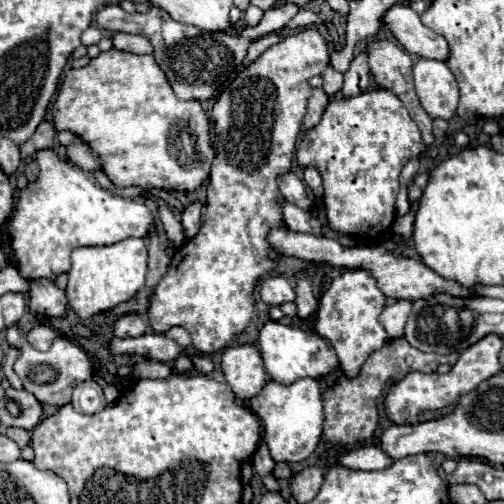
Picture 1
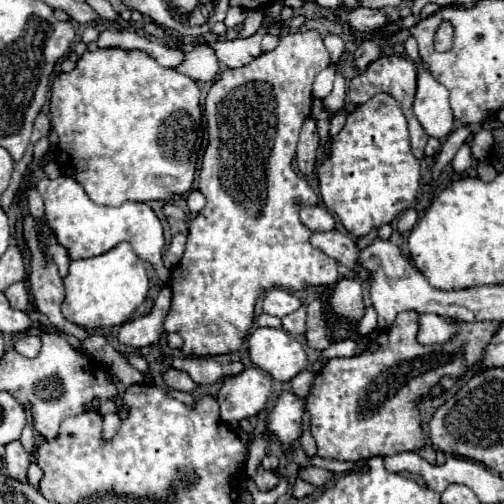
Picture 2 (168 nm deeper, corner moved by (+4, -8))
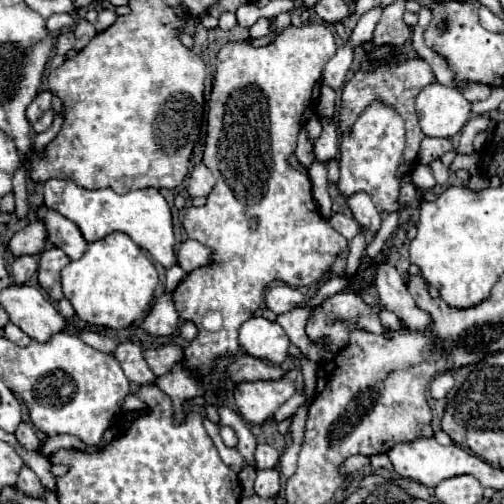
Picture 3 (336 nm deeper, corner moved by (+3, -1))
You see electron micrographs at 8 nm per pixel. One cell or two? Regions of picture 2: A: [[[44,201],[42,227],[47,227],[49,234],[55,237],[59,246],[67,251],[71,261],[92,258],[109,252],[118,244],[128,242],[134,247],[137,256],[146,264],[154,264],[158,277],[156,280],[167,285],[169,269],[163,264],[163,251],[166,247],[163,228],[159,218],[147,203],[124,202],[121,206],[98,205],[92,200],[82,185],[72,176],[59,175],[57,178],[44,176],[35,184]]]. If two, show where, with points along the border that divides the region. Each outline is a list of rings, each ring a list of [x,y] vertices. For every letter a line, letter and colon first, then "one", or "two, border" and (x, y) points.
A: one

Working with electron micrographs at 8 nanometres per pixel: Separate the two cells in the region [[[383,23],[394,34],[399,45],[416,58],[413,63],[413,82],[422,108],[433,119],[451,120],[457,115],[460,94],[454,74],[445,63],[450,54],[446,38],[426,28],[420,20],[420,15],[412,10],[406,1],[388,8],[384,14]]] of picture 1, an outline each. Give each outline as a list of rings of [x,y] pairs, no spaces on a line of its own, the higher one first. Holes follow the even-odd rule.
[[[403,1],[388,8],[383,17],[385,27],[389,28],[399,45],[414,58],[429,58],[445,61],[450,54],[444,36],[426,28],[410,5]]]
[[[416,58],[413,82],[422,108],[433,119],[449,121],[457,115],[458,83],[445,61]]]

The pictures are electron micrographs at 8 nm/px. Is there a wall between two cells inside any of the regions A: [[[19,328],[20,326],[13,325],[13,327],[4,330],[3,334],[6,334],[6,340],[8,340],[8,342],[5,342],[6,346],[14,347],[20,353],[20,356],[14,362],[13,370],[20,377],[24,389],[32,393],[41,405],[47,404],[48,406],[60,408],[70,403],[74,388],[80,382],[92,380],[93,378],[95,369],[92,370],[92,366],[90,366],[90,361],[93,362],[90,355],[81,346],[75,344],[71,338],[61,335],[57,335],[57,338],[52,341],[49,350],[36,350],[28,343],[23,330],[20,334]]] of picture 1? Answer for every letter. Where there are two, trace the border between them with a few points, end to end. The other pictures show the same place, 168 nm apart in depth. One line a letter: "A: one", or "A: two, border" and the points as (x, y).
A: one

